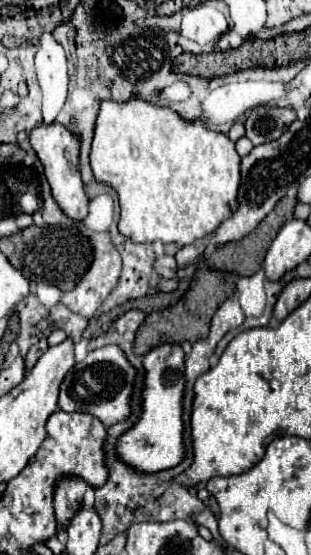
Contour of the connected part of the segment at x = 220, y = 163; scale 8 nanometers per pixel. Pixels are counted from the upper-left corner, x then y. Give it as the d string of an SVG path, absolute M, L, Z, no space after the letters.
M138 95L128 101L102 101L94 125L94 139L90 149L90 167L94 179L112 187L120 201L118 231L134 241L162 241L180 247L212 233L236 209L236 195L240 183L240 155L234 143L224 135L210 131L200 119L182 119L170 107L154 105Z

